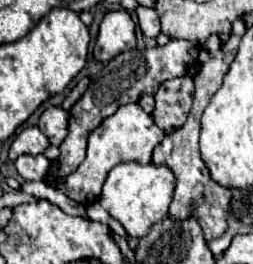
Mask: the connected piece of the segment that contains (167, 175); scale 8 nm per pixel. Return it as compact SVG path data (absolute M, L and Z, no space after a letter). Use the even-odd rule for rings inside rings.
M138 161L120 163L108 173L108 179L100 195L100 205L116 221L122 223L122 227L130 237L142 237L154 223L158 223L168 215L168 207L174 195L174 183L176 183L174 171L168 165L156 165L156 163L142 165Z

